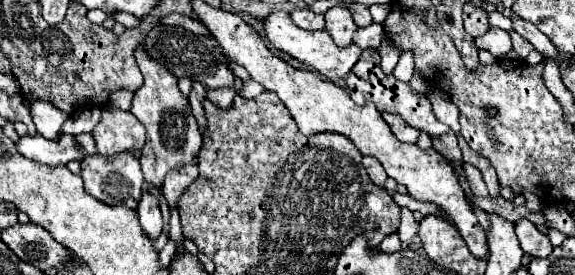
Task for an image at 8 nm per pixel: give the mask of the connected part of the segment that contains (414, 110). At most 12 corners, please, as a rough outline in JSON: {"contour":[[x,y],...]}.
{"contour":[[365,49],[345,77],[357,105],[401,115],[409,125],[445,135],[425,95],[381,71]]}

